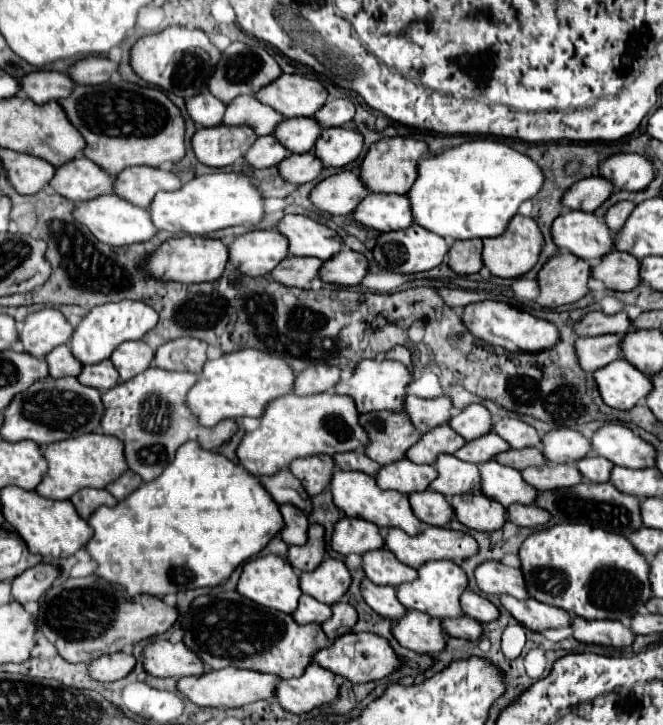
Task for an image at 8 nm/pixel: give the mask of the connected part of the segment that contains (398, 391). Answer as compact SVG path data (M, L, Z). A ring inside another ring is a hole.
M364 360L358 364L356 372L352 376L344 376L336 384L336 392L354 398L356 406L360 412L380 412L380 410L390 410L390 412L400 412L404 410L404 398L406 398L406 386L412 382L410 370L394 360Z

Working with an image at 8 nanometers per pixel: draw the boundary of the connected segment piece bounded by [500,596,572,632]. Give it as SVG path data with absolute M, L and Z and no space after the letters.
M500 596L502 606L528 630L544 632L550 628L568 628L572 618L568 612L558 610L554 606L546 606L534 598L514 600L512 596Z

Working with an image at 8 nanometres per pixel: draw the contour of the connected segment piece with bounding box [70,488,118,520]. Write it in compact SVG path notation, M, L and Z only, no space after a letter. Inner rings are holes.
M84 488L82 492L76 492L70 500L84 520L88 520L90 514L100 506L116 506L118 504L118 500L114 496L110 496L108 490L94 490L94 488L92 490Z

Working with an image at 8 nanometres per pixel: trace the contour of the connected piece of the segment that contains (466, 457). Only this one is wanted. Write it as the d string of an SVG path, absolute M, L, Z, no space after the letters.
M490 432L490 436L480 436L480 440L468 442L466 448L460 448L454 456L464 462L484 464L484 462L494 460L496 454L508 452L508 450L510 450L510 444L504 442L496 432Z

